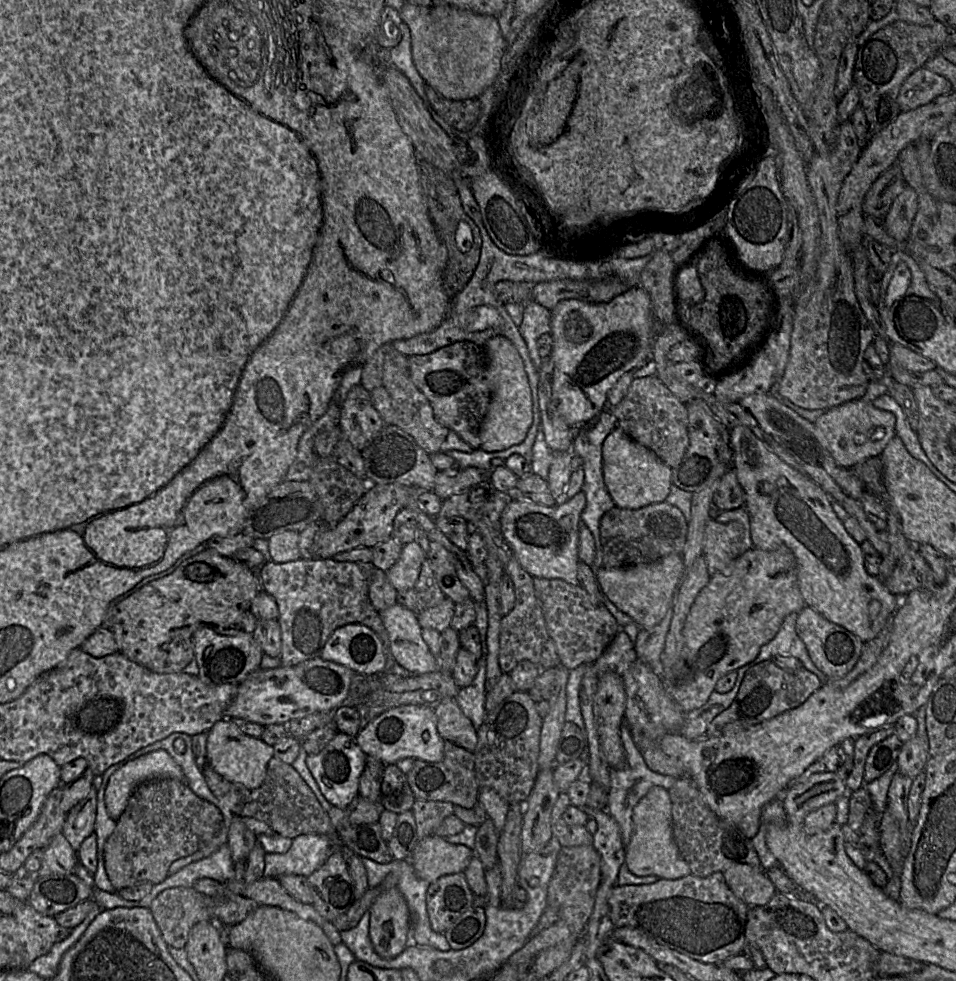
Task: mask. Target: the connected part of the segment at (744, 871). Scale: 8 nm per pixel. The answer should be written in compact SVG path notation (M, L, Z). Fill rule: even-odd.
M739 864L722 873L734 895L749 906L763 906L778 892L761 866Z

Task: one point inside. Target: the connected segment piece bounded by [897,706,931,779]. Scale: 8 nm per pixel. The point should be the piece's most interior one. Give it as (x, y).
(914, 754)

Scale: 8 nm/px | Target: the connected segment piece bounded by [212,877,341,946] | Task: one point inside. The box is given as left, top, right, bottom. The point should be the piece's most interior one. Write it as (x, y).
(236, 901)

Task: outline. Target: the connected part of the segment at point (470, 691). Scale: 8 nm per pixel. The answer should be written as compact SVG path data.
M484 655L477 660L477 668L478 671L473 682L467 687L460 688L454 698L472 724L479 728L488 714L485 709L488 692L485 689L486 668Z

